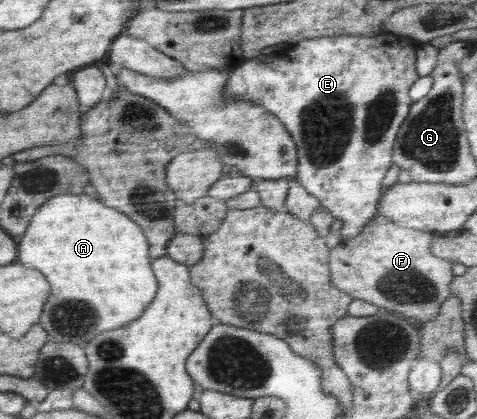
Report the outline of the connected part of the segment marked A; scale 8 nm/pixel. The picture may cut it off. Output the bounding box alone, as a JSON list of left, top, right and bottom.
[17,194,158,348]

